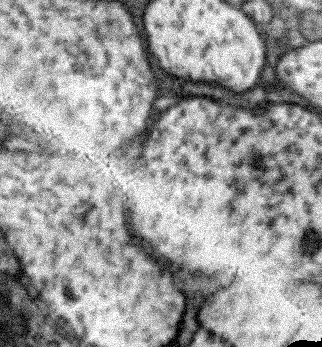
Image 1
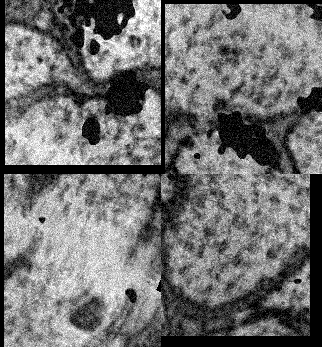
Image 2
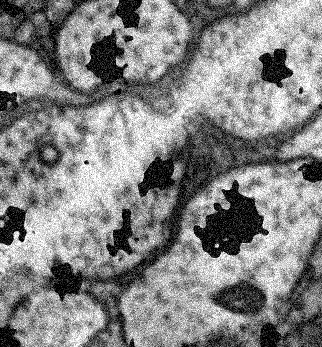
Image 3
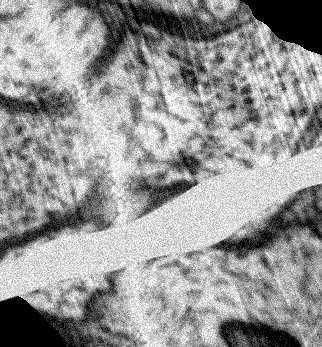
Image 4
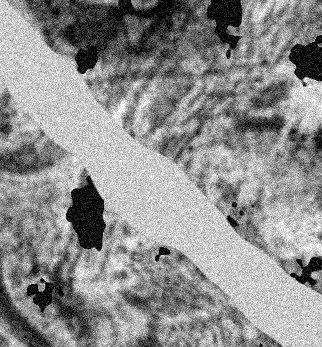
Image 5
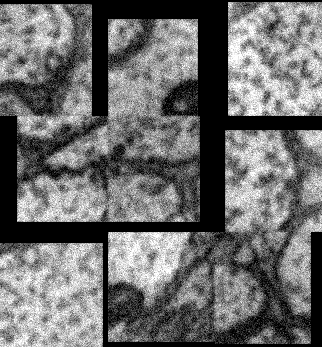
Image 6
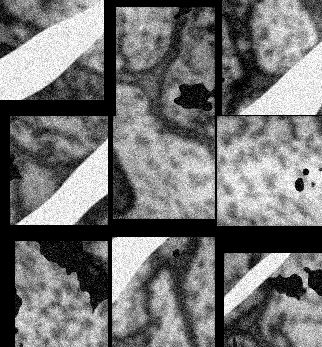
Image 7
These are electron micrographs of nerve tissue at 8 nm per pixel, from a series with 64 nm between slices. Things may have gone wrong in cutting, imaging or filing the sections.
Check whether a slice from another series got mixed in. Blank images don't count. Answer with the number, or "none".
5

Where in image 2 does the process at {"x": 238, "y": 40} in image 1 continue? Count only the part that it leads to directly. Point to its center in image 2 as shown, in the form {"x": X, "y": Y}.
{"x": 149, "y": 24}

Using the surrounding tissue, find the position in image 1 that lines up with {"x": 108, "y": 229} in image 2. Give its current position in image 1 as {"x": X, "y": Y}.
{"x": 38, "y": 228}

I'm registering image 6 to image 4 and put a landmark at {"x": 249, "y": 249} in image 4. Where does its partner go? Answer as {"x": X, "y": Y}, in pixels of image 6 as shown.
{"x": 138, "y": 50}

